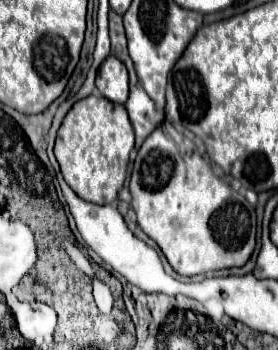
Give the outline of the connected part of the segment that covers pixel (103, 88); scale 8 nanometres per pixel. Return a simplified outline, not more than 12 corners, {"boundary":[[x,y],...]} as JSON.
{"boundary":[[115,56],[105,58],[97,90],[115,104],[129,94],[127,68]]}

